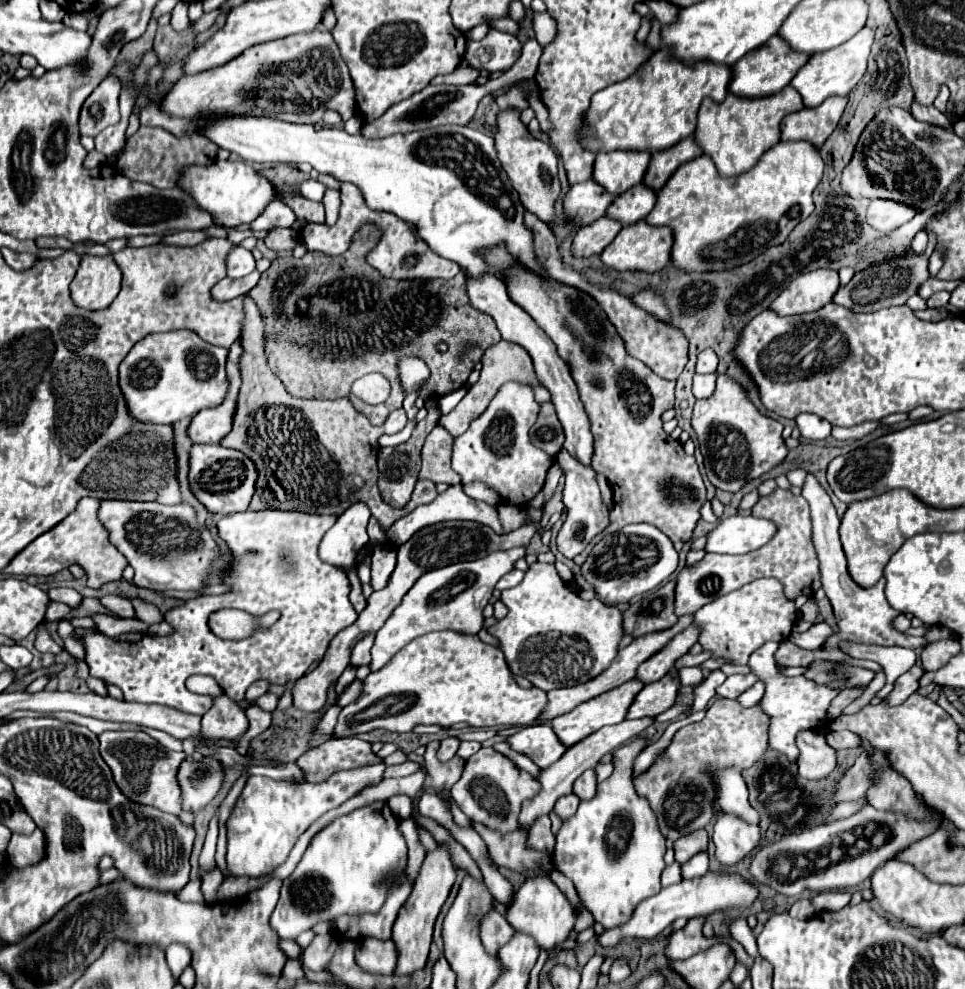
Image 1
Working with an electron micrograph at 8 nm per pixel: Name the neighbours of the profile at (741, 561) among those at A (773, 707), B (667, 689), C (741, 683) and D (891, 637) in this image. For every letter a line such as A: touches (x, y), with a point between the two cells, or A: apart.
A: apart
B: apart
C: apart
D: touches (812, 538)

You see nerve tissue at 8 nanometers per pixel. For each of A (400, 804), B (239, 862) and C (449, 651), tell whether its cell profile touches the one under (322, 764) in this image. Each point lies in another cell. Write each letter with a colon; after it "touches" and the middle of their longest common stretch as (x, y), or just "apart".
A: apart
B: touches (342, 770)
C: touches (344, 737)

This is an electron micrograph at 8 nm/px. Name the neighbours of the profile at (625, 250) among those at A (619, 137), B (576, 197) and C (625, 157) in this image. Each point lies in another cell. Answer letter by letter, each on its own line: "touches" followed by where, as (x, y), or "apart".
A: apart
B: apart
C: apart

